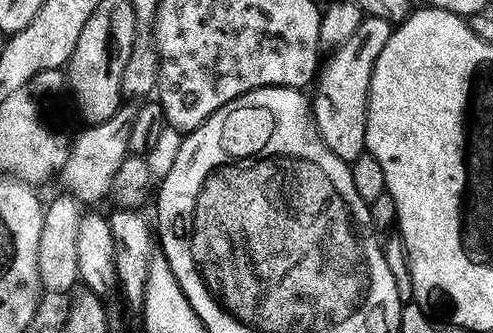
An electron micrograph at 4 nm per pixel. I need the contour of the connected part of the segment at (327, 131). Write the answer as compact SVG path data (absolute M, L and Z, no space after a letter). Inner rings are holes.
M380 17L363 18L346 41L329 52L313 84L312 110L320 137L336 157L352 164L366 151L366 106L370 100L370 82L376 57L388 45L392 25Z

